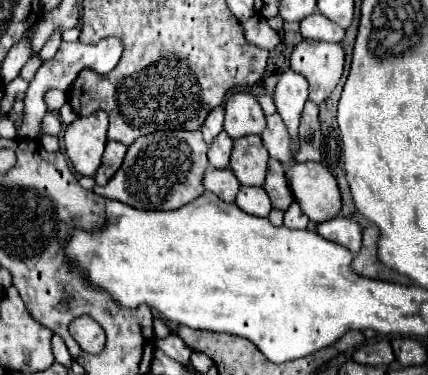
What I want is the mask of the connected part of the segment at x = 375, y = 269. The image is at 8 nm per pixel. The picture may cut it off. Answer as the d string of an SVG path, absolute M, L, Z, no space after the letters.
M368 226L362 232L362 250L354 256L352 260L352 270L358 276L364 278L374 278L374 280L384 280L384 282L396 282L402 286L412 286L412 280L408 276L400 276L396 270L386 268L380 264L376 256L376 246L378 246L378 228Z

